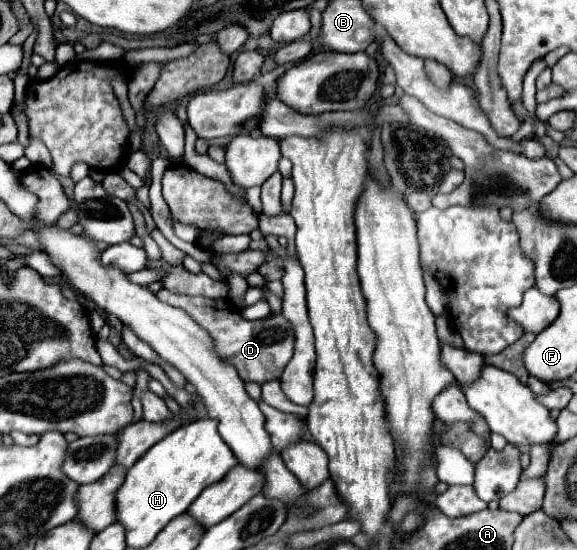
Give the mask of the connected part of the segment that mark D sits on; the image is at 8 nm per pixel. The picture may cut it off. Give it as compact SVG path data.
M168 290L156 292L158 300L164 300L170 306L184 310L192 320L196 320L212 338L214 352L226 362L232 364L244 382L258 382L264 384L268 380L280 378L286 364L294 354L294 332L288 326L288 320L282 316L268 316L264 320L244 320L236 308L224 304L224 298L208 300L202 296L180 296Z

